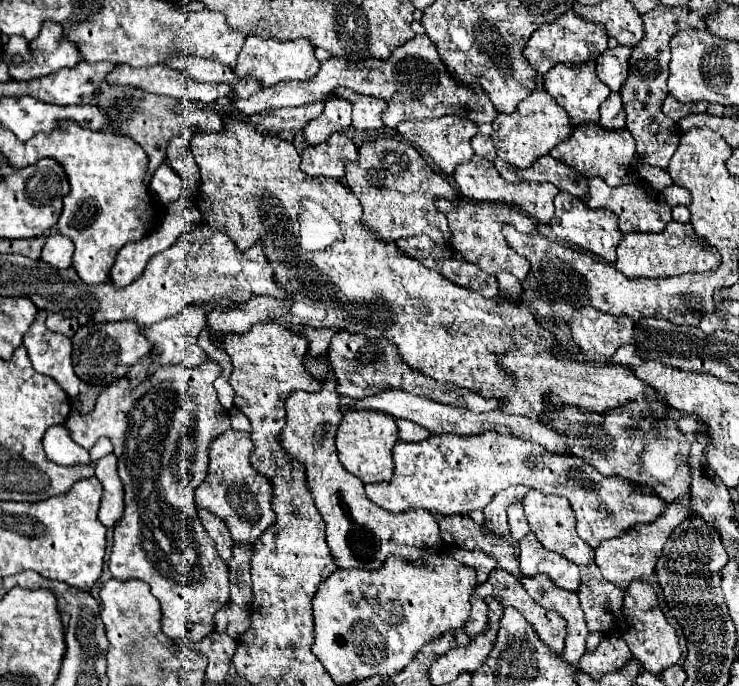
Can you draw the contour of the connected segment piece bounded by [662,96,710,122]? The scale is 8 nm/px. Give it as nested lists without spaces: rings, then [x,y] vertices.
[[[668,96],[668,98],[666,98],[666,102],[664,102],[664,106],[662,106],[662,112],[664,112],[668,118],[672,118],[674,122],[678,122],[678,120],[682,120],[682,118],[690,116],[690,114],[708,114],[708,112],[706,112],[708,104],[710,104],[710,102],[682,104],[682,102],[678,102],[676,98]]]

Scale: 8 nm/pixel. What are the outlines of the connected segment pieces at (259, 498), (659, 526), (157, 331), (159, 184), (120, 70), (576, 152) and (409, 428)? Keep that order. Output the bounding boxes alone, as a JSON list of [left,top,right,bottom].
[[196,430,276,546],[596,502,688,590],[128,306,206,386],[150,162,182,204],[106,64,202,100],[550,124,638,186],[396,420,430,442]]

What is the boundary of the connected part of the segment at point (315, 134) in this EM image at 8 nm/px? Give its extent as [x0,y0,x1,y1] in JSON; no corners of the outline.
[304,98,352,146]

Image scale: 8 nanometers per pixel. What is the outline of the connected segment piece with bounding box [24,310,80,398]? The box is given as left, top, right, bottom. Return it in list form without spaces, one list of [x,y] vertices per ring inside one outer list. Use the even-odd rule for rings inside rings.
[[[40,310],[34,324],[24,336],[24,348],[28,350],[28,358],[34,370],[54,378],[62,386],[62,390],[70,398],[74,398],[80,394],[80,380],[72,370],[70,340],[64,334],[56,334],[48,330],[44,320],[46,320],[46,312]]]

